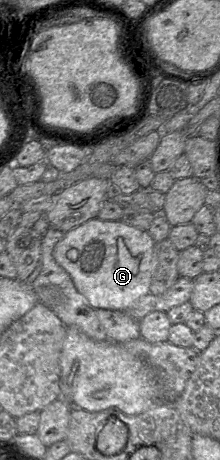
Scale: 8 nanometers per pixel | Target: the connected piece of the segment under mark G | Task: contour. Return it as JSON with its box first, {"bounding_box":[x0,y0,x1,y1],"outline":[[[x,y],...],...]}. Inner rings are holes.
{"bounding_box":[53,218,157,310],"outline":[[[92,218],[66,232],[55,245],[53,257],[71,276],[77,291],[93,309],[128,310],[137,300],[150,293],[150,285],[157,269],[155,241],[148,231],[128,225],[121,220]]]}

